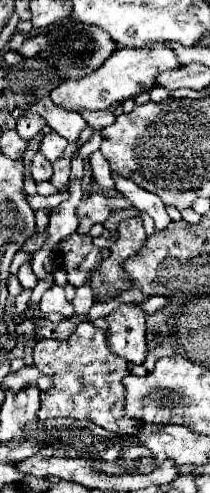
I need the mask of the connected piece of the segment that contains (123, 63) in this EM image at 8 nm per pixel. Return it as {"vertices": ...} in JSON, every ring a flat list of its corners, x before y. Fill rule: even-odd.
{"vertices":[[150,42,140,48,122,46,118,48,92,76,84,76,82,80,64,80,56,86,50,96,52,102,64,110,106,110,114,104,120,104,128,98,134,98,152,88,152,80,164,70,178,70,182,64,178,62,174,50,160,42]]}

